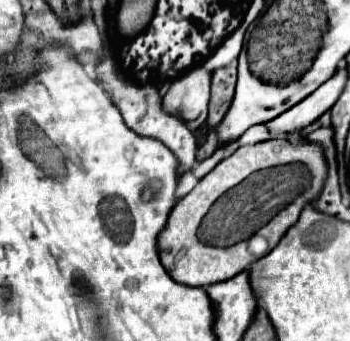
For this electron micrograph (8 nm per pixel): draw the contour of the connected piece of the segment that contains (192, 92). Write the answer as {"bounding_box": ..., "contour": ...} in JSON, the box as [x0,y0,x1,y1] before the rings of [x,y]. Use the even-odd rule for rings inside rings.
{"bounding_box":[163,65,211,129],"contour":[[[205,65],[191,67],[169,83],[169,89],[163,97],[163,105],[169,113],[181,115],[181,119],[191,129],[197,129],[207,119],[209,85],[211,71],[207,71]]]}

